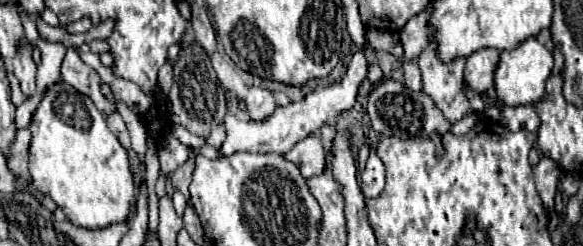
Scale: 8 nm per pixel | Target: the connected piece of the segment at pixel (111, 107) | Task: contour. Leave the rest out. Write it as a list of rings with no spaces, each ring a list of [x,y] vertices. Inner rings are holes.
[[[69,47],[65,53],[63,65],[61,65],[61,79],[65,83],[71,83],[79,93],[91,97],[103,115],[117,111],[115,101],[109,101],[101,91],[103,81],[101,81],[99,73],[93,67],[85,65],[73,47]]]

